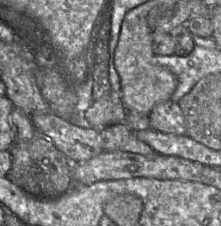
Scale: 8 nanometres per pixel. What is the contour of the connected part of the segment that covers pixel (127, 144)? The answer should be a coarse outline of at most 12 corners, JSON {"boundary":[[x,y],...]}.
{"boundary":[[125,124],[99,130],[103,152],[124,151],[145,156],[153,148]]}

